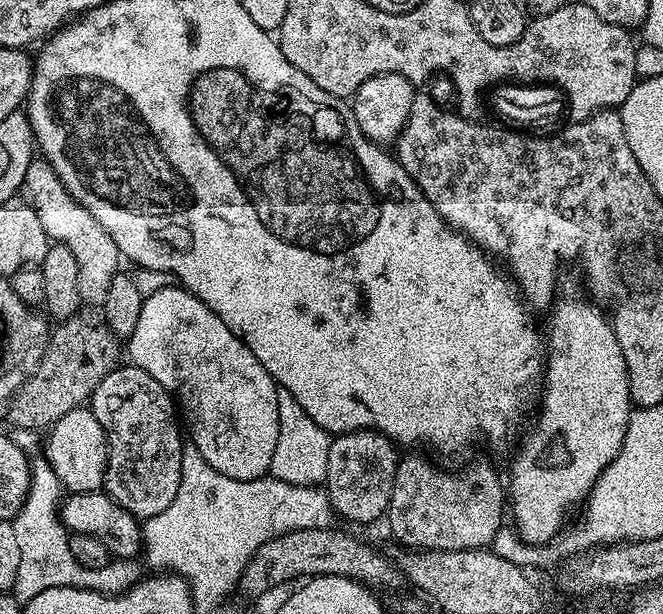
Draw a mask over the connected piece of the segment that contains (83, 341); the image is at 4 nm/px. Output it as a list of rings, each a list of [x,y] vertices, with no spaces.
[[[82,316],[61,321],[49,335],[44,348],[42,362],[35,368],[9,405],[7,419],[20,428],[41,428],[47,430],[70,410],[83,407],[105,374],[112,372],[122,356],[119,339],[102,324],[92,324]]]

